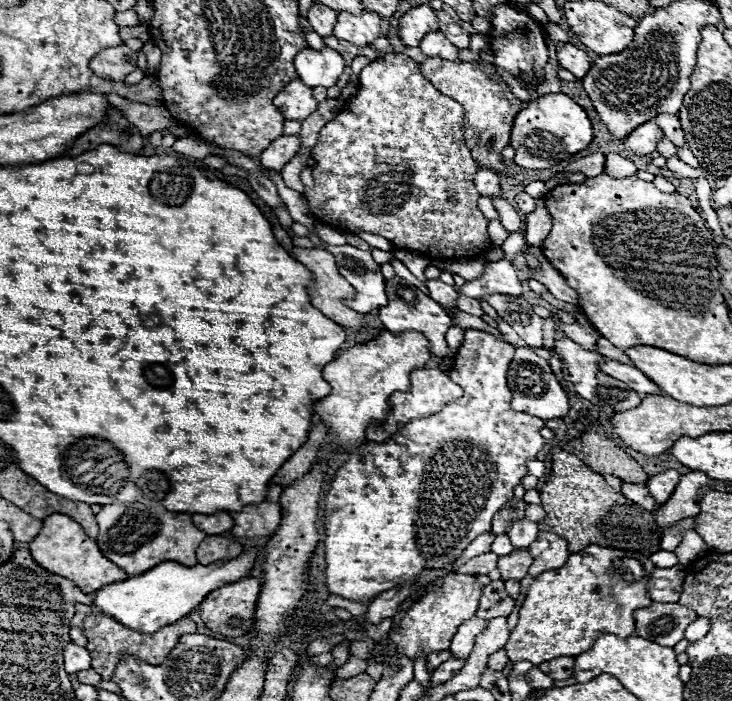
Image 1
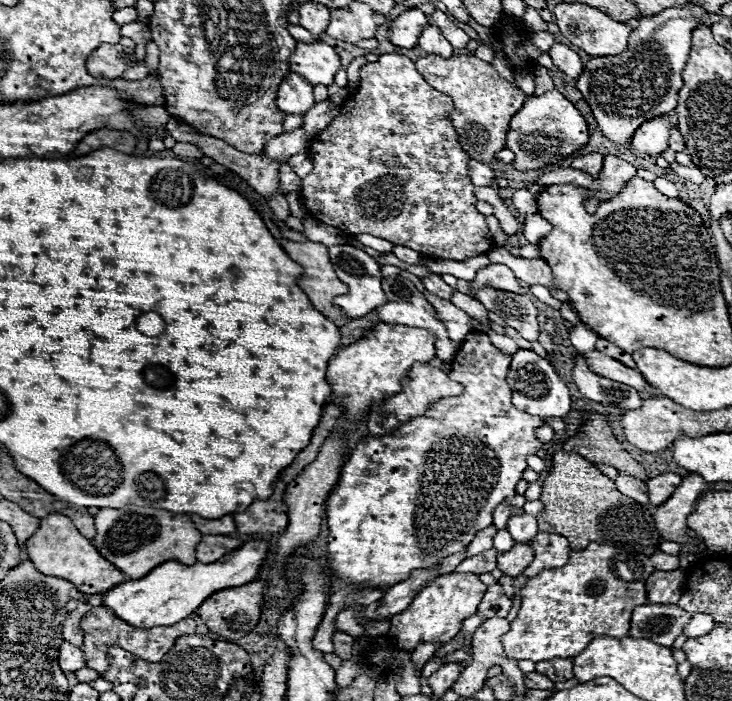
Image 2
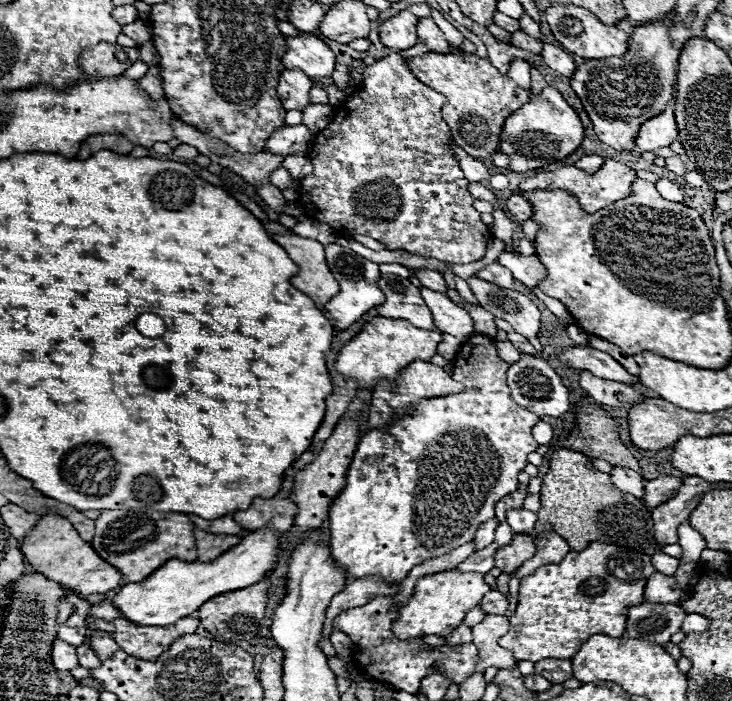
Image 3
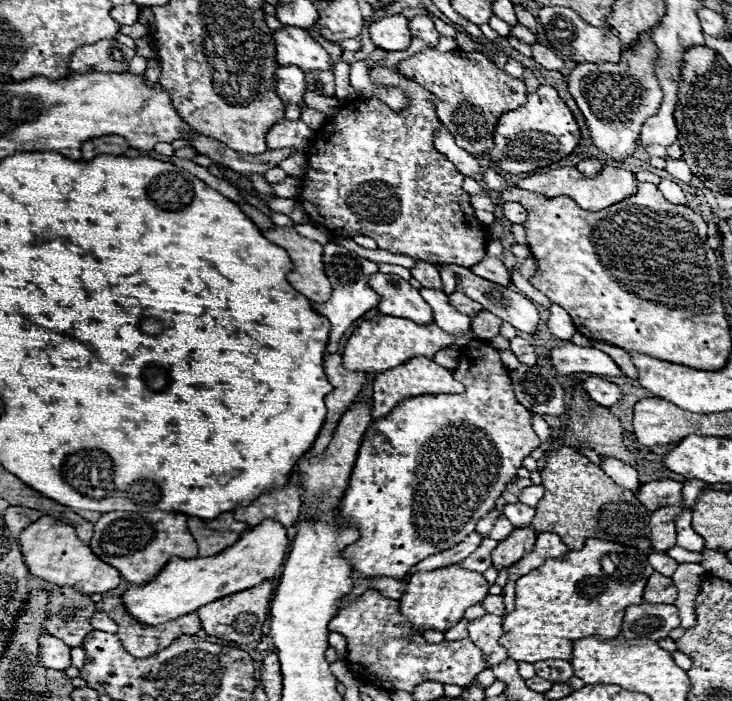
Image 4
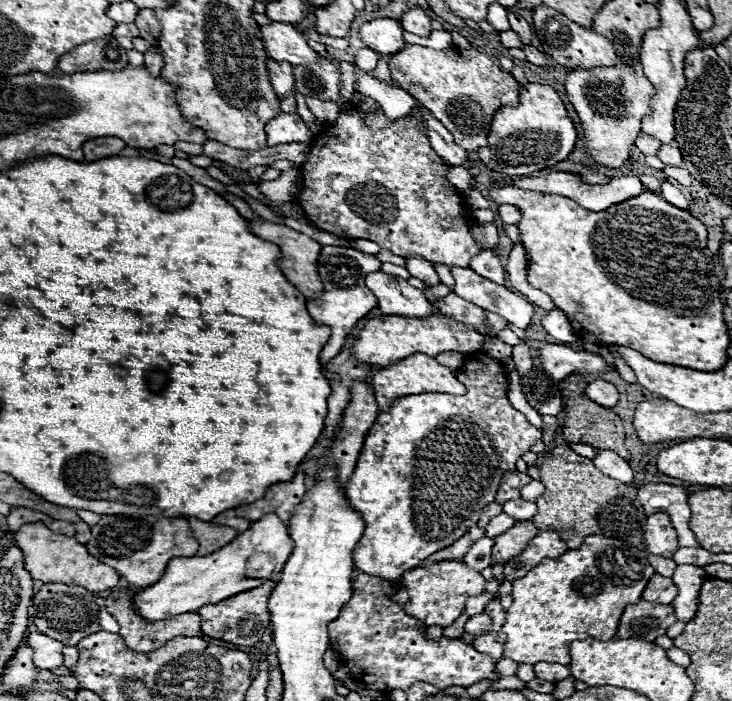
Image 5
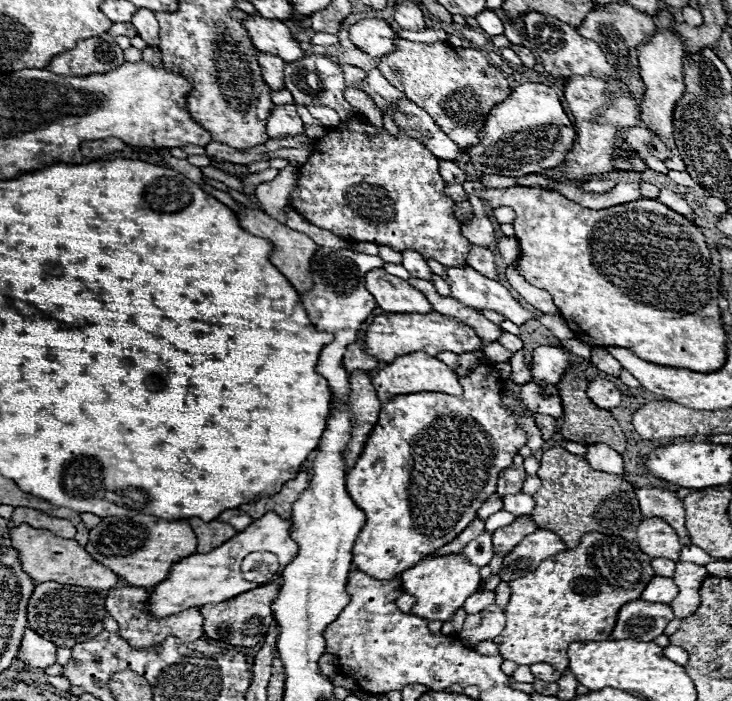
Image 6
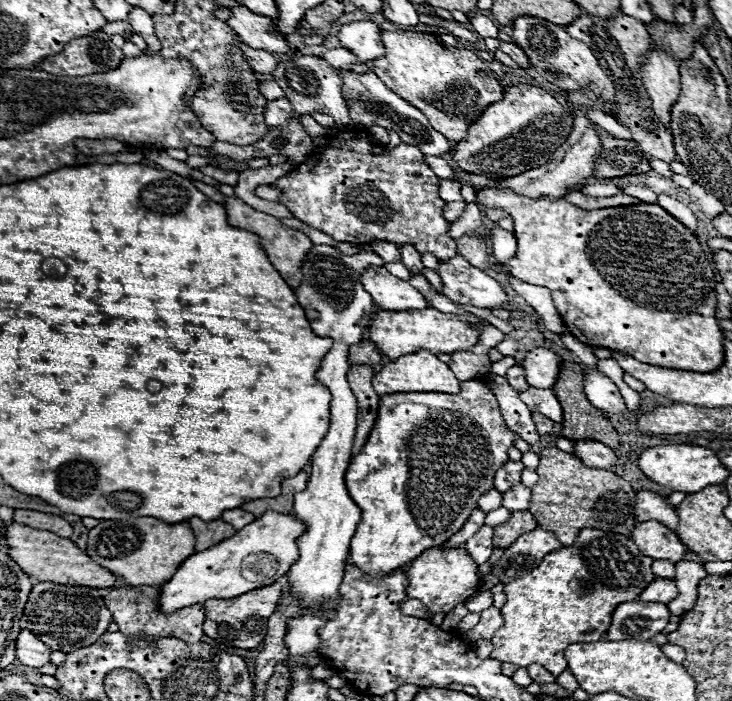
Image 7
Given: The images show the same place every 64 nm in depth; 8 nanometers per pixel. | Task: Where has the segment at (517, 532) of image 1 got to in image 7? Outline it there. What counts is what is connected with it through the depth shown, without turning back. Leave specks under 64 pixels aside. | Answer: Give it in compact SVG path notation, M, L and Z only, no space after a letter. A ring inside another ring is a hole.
M522 484L514 486L512 490L504 492L504 502L502 506L508 508L510 512L520 512L520 510L528 510L530 504L530 490L524 488Z

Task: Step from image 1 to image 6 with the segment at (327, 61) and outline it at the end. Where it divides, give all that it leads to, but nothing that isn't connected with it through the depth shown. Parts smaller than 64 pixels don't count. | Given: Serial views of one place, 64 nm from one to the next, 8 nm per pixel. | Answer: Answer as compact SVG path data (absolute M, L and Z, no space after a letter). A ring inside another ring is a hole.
M248 16L244 26L248 28L248 34L252 36L252 44L256 44L260 52L280 56L286 62L296 62L308 56L300 48L300 44L292 38L292 32L286 22L268 20L262 16Z

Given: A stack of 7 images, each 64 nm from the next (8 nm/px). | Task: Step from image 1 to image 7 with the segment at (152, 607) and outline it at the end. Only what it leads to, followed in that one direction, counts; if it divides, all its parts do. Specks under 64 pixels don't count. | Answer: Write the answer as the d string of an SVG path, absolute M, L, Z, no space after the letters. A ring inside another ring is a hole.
M268 510L262 518L254 520L246 528L238 530L236 536L232 536L232 540L224 540L224 544L218 544L216 548L208 548L208 552L196 552L188 560L184 560L184 564L178 566L176 574L166 584L162 584L160 600L158 600L160 612L172 614L180 608L204 604L206 600L212 600L212 598L226 600L226 598L236 598L240 594L256 590L258 584L244 580L240 574L240 564L248 554L256 554L256 552L274 554L278 558L280 566L272 580L276 580L278 576L284 576L288 572L288 568L292 566L292 562L298 560L296 540L302 534L302 530L304 530L304 524L300 524L300 520L296 520L296 516L278 514L278 512Z

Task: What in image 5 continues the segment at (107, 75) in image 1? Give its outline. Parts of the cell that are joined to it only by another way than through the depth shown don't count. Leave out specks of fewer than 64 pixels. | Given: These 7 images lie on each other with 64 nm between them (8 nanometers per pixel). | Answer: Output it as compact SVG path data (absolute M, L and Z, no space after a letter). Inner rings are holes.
M114 36L80 44L66 56L62 56L58 64L58 68L66 74L122 70L126 66L128 66L128 50L122 48Z

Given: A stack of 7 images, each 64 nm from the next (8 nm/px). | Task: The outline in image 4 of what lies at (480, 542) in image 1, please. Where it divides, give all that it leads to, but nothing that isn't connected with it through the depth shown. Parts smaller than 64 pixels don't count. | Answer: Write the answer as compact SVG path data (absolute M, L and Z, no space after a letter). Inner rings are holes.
M492 510L488 516L484 516L478 524L476 524L476 532L482 536L482 538L488 538L490 536L490 530L494 526L494 520L500 516L502 512L500 510Z

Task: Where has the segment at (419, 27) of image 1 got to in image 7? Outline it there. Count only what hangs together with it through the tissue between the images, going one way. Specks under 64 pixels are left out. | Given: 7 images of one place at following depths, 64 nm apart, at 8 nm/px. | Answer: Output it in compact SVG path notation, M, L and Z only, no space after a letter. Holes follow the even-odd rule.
M370 20L344 24L338 38L344 48L352 50L362 62L376 60L386 52L382 44L382 26Z

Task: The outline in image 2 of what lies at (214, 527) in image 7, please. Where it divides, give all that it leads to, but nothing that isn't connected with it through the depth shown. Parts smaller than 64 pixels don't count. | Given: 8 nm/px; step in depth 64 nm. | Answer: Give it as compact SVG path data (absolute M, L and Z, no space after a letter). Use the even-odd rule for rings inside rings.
M204 534L198 548L196 548L196 558L202 564L210 564L220 560L224 554L230 554L234 550L238 550L242 546L242 542L238 538L228 538L228 536L212 536L212 534Z

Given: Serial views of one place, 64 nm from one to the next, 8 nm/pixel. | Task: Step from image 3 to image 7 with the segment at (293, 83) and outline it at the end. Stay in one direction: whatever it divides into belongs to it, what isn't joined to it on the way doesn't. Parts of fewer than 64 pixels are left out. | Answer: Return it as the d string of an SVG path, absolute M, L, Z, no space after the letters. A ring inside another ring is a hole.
M244 44L244 54L248 56L248 60L252 60L252 68L256 68L256 72L264 78L264 80L274 80L274 70L278 66L278 60L274 58L274 54L266 52L266 50L256 50Z

